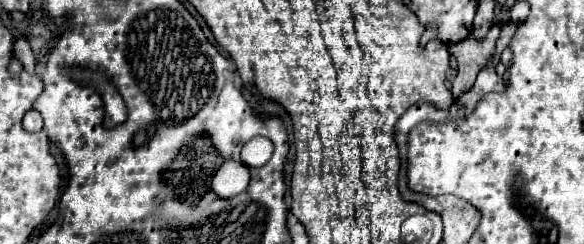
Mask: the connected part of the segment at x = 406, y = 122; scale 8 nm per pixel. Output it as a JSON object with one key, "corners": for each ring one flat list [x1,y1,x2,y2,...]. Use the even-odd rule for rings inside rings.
{"corners":[[417,102,397,122,397,146,399,148,407,146,407,134,421,122,453,122,453,120,455,118,451,112,441,112,427,102]]}

